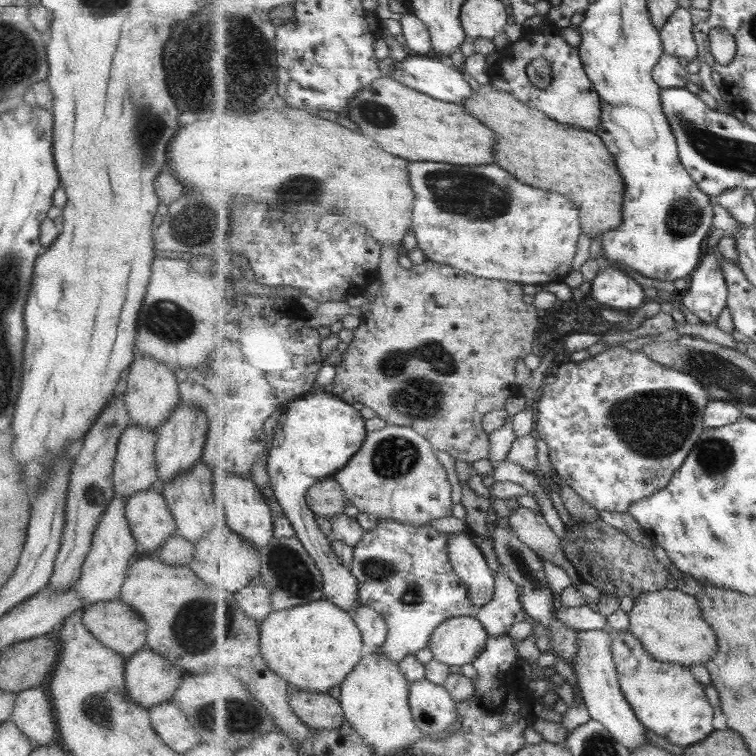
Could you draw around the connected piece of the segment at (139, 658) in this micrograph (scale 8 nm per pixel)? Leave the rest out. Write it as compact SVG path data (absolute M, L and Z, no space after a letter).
M147 646L125 660L123 674L127 696L147 709L170 700L184 676L171 662Z

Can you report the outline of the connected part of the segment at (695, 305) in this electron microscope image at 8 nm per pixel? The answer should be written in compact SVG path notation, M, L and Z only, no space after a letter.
M712 252L705 254L699 268L690 277L689 290L681 295L682 304L695 316L697 316L701 323L709 324L709 322L717 322L721 312L728 308L728 284L723 272L723 260L721 260L719 252Z

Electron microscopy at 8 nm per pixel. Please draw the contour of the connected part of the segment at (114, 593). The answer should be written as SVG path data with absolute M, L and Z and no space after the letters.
M113 496L94 528L89 552L81 565L79 580L74 584L83 609L95 602L118 598L127 569L134 560L135 549L138 551L138 548L131 537L128 521L125 520L125 499L121 496Z

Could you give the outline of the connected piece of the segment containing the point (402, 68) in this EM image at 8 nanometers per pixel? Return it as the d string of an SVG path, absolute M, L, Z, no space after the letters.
M412 54L404 62L393 60L391 76L409 88L448 103L463 105L473 96L465 76L444 60Z

